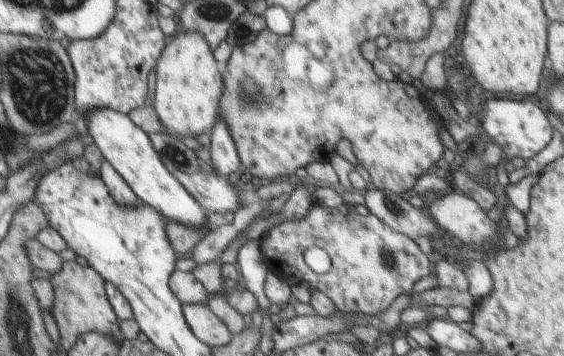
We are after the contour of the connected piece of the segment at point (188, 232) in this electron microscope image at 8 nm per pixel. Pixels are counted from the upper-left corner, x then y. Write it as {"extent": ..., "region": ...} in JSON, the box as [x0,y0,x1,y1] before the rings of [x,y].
{"extent":[166,213,222,257],"region":[[[207,213],[209,226],[186,226],[182,223],[167,220],[166,234],[169,236],[171,247],[180,256],[185,257],[185,253],[189,254],[199,239],[214,230],[217,223],[222,222],[222,216],[219,213]]]}

